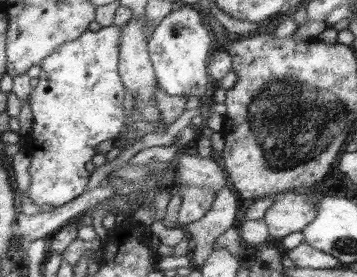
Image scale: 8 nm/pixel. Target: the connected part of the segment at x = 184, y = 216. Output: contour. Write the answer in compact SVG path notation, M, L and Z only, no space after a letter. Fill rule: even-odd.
M177 187L183 197L181 208L178 212L178 223L182 228L200 220L211 210L216 194L207 188Z

